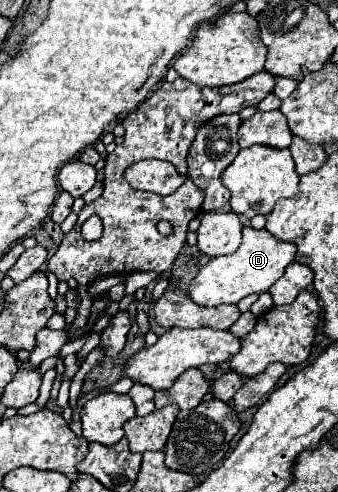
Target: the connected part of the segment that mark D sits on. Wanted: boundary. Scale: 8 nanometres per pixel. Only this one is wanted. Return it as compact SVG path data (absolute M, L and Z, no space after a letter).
M251 226L243 228L243 242L239 250L231 256L217 256L211 258L193 278L187 292L193 300L197 300L203 306L219 306L219 304L235 304L241 298L249 294L261 294L267 292L285 272L287 264L295 260L297 246L289 244L285 240L275 238L265 228L255 230Z

